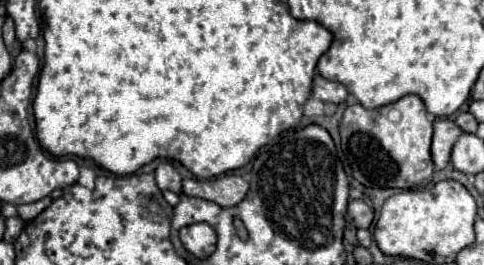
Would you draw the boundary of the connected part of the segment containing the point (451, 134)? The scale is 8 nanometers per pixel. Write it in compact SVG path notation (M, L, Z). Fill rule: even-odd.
M439 118L433 122L433 144L431 144L431 158L433 158L433 166L435 170L441 170L449 164L449 156L451 156L451 148L457 142L457 138L461 136L461 128L457 128L457 124L453 120L447 118Z

